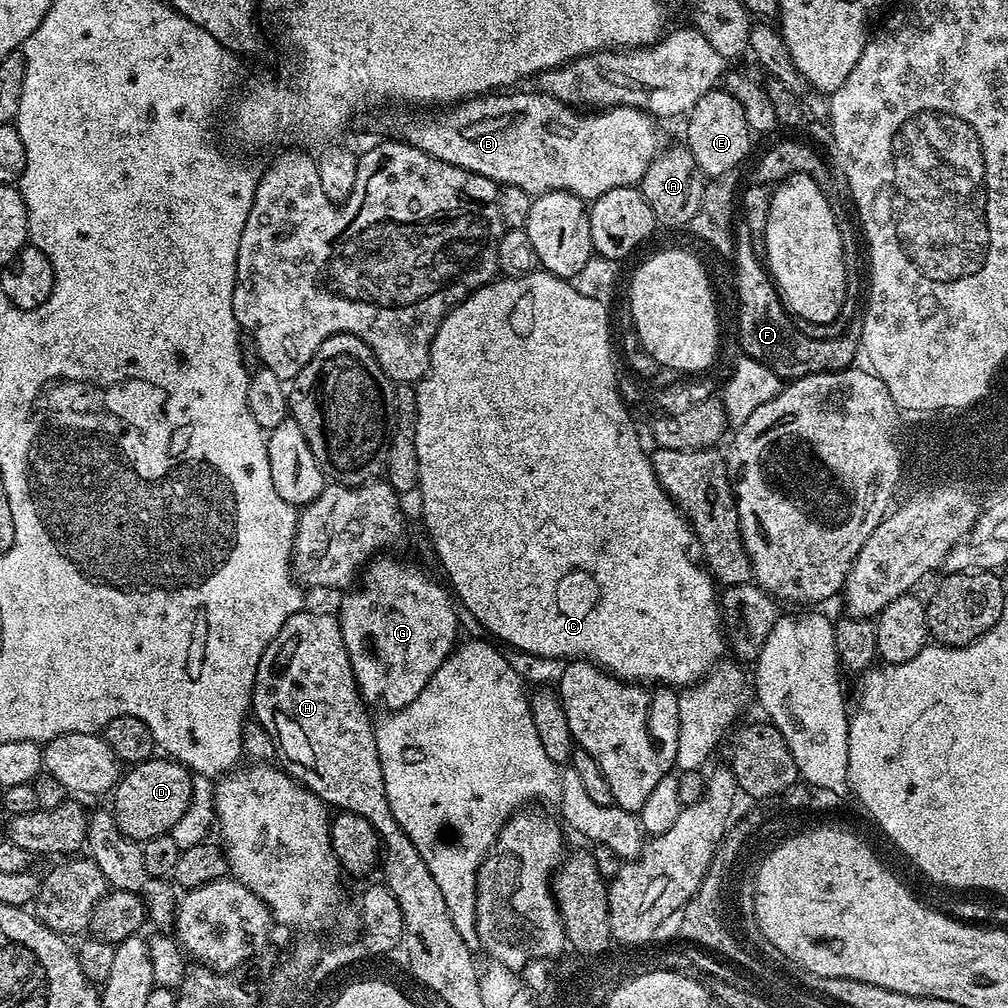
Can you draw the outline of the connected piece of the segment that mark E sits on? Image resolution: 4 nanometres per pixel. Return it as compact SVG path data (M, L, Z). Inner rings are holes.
M723 90L707 92L692 111L687 113L688 140L687 148L692 151L694 162L700 167L705 177L711 178L726 172L726 170L739 169L741 163L748 156L748 147L752 144L754 133L748 128L746 114L742 106Z

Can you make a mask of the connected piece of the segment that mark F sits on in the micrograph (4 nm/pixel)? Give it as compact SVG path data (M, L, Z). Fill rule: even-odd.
M743 222L737 223L735 225L734 289L739 304L739 351L752 360L762 362L762 366L774 370L774 374L778 374L784 382L801 380L810 374L840 372L844 368L853 367L857 363L856 355L859 357L862 352L860 324L849 323L840 336L830 338L820 338L816 334L807 336L802 329L796 328L797 321L784 307L782 296L777 291L777 281L769 276L765 261L758 251L757 241L755 244L752 240L755 240L754 233Z

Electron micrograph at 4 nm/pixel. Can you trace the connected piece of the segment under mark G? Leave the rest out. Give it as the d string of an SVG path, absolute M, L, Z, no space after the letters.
M380 554L368 561L359 577L358 587L349 591L345 595L349 596L341 602L338 619L361 696L369 705L381 704L388 708L384 710L399 710L410 706L410 702L426 690L426 682L434 678L438 666L442 666L444 659L457 647L457 605L453 593L443 583L440 585L430 573L423 572L408 560L388 555L392 554Z

